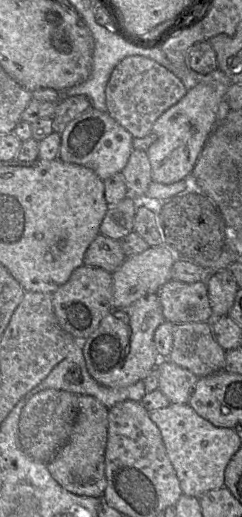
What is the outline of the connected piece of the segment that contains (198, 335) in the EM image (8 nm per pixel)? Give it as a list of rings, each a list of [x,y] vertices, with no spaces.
[[[189,322],[173,326],[173,347],[167,358],[205,377],[225,371],[226,350],[216,341],[211,322]]]

